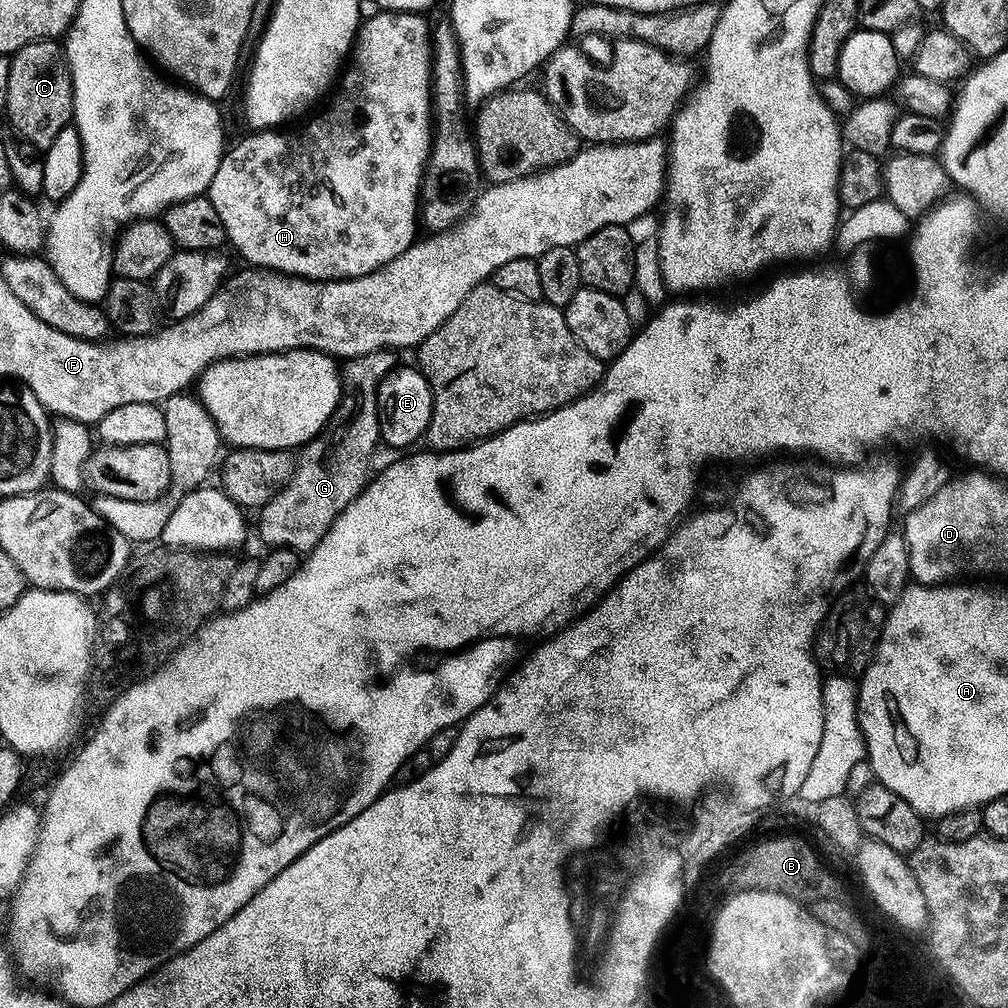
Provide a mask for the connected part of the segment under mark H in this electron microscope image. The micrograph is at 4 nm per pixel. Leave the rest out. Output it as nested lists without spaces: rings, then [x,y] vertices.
[[[383,10],[375,13],[377,16],[372,16],[363,21],[360,25],[359,32],[356,33],[356,38],[350,53],[350,59],[347,61],[346,67],[343,69],[342,75],[339,77],[338,83],[335,85],[334,91],[327,97],[328,105],[313,118],[309,124],[304,124],[301,128],[296,128],[293,132],[284,132],[288,130],[252,130],[247,134],[245,140],[240,140],[236,145],[229,147],[225,151],[224,157],[218,162],[218,170],[214,170],[214,178],[210,182],[206,193],[208,201],[214,206],[214,210],[218,210],[218,218],[222,218],[222,226],[224,234],[229,245],[233,244],[236,247],[238,255],[244,259],[245,265],[254,268],[267,268],[270,272],[278,272],[281,276],[298,276],[302,280],[349,280],[350,278],[358,278],[370,274],[374,270],[378,270],[382,266],[386,266],[386,262],[390,262],[394,258],[398,258],[398,254],[402,254],[416,243],[418,233],[416,233],[416,224],[418,228],[418,205],[420,203],[420,181],[424,179],[424,165],[428,162],[428,154],[430,151],[432,138],[434,135],[434,105],[432,103],[432,49],[430,47],[430,24],[424,21],[423,15],[415,12],[385,12]]]

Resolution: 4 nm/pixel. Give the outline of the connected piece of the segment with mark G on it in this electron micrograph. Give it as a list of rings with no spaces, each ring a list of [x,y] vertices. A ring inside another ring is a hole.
[[[385,350],[343,361],[340,401],[332,416],[324,429],[299,449],[296,468],[288,483],[259,509],[260,521],[254,528],[260,531],[268,548],[289,548],[301,554],[311,552],[326,530],[330,530],[338,514],[363,492],[373,471],[372,455],[376,452],[376,443],[379,445],[382,440],[380,417],[376,414],[376,388],[397,367],[396,356],[395,351]]]

